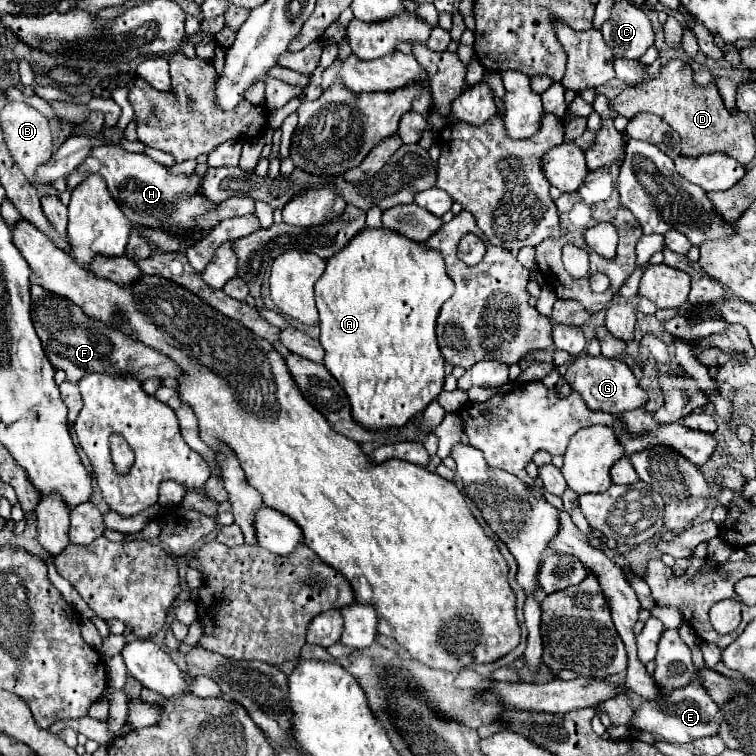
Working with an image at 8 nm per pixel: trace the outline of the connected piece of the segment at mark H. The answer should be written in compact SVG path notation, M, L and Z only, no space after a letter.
M96 146L78 170L102 174L112 198L134 226L150 224L150 228L198 228L194 220L218 206L210 204L210 200L202 200L202 196L194 196L194 188L202 184L202 176L170 174L166 166L158 164L150 156L132 154L124 148Z

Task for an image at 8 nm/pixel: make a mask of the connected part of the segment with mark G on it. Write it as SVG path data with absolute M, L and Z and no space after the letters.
M582 354L572 364L568 364L564 380L570 384L570 388L574 392L578 392L584 398L584 402L590 410L622 414L626 410L642 408L648 400L646 392L638 386L638 380L632 374L632 370L618 358L604 358L604 356L592 358L588 354Z

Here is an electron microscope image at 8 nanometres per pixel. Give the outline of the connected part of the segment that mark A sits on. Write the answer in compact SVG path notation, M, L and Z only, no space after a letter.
M364 228L358 236L354 236L354 240L350 240L350 244L346 244L346 248L342 248L342 252L336 252L328 260L324 274L316 282L316 306L320 312L320 344L326 350L324 366L330 370L330 374L336 376L340 386L346 390L346 394L350 398L350 406L352 406L352 416L356 418L356 422L360 422L362 426L366 426L370 430L400 428L410 418L420 414L434 398L438 398L438 394L442 392L442 386L444 386L444 360L442 360L442 354L436 344L436 318L438 318L440 306L452 294L454 294L454 282L446 274L442 254L438 250L426 248L424 242L414 242L414 240L406 238L404 234L388 230L388 228Z

